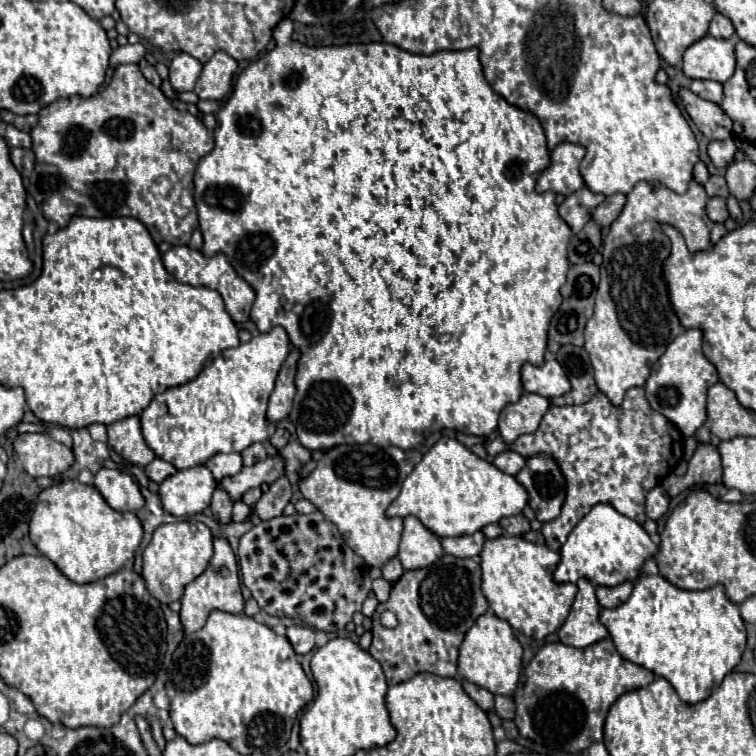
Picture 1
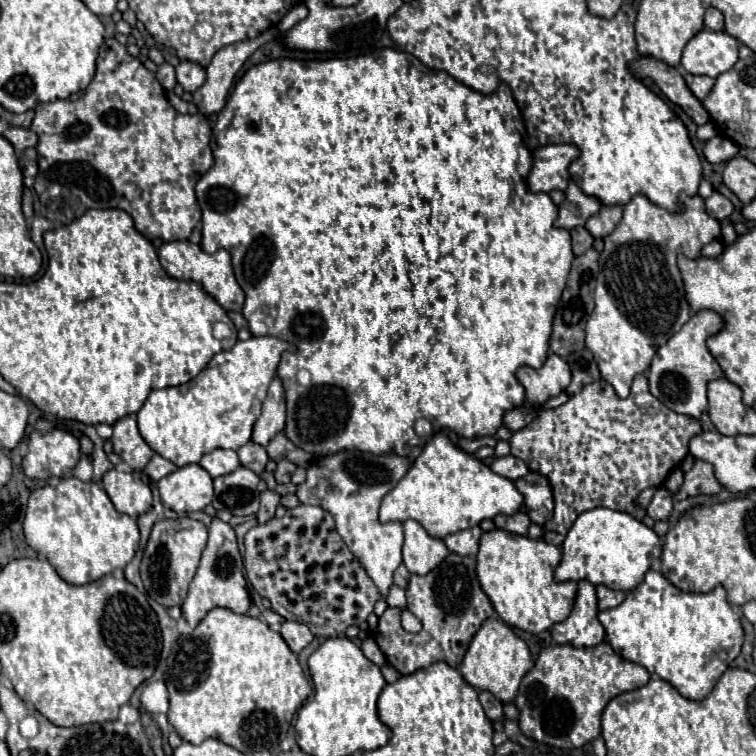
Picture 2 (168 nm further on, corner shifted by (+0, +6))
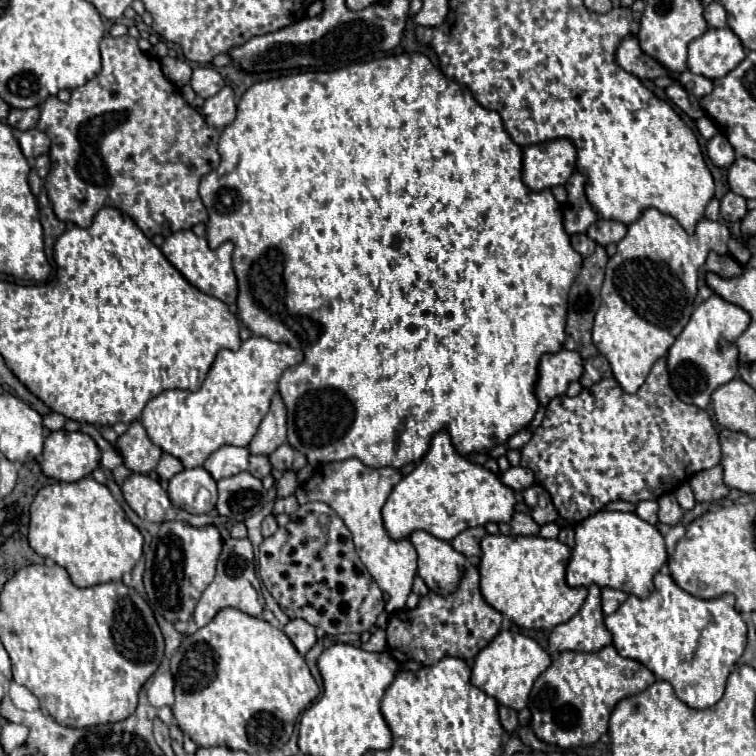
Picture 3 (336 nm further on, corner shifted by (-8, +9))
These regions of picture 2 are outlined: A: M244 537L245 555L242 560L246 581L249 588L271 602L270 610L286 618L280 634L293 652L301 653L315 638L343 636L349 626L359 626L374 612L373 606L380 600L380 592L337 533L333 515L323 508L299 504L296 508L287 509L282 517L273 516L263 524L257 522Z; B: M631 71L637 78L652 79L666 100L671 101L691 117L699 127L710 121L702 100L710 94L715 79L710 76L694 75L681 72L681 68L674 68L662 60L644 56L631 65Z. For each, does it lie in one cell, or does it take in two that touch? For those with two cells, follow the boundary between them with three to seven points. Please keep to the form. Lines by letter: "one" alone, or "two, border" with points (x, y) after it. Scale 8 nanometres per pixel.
A: two, border (286, 618), (289, 617), (302, 621), (315, 637)
B: two, border (683, 73), (686, 86), (701, 101)

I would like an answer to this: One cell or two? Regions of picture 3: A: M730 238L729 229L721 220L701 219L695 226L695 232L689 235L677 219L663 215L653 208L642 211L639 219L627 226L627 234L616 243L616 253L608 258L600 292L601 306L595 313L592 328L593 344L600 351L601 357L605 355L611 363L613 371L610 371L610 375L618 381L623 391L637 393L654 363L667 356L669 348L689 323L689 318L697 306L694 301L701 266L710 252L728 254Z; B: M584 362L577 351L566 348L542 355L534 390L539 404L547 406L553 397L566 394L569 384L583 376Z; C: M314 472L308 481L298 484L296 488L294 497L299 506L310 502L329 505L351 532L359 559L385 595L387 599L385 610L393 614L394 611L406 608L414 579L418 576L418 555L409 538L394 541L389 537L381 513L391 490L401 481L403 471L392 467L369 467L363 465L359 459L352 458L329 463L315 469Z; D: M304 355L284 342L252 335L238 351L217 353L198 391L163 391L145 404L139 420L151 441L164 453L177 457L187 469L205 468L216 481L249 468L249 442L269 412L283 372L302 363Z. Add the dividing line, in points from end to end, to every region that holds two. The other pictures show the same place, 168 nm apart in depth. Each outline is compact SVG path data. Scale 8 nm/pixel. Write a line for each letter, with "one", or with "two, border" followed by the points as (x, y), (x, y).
A: one
B: one
C: one
D: two, border (247, 448), (245, 446), (225, 444), (217, 448), (202, 465)

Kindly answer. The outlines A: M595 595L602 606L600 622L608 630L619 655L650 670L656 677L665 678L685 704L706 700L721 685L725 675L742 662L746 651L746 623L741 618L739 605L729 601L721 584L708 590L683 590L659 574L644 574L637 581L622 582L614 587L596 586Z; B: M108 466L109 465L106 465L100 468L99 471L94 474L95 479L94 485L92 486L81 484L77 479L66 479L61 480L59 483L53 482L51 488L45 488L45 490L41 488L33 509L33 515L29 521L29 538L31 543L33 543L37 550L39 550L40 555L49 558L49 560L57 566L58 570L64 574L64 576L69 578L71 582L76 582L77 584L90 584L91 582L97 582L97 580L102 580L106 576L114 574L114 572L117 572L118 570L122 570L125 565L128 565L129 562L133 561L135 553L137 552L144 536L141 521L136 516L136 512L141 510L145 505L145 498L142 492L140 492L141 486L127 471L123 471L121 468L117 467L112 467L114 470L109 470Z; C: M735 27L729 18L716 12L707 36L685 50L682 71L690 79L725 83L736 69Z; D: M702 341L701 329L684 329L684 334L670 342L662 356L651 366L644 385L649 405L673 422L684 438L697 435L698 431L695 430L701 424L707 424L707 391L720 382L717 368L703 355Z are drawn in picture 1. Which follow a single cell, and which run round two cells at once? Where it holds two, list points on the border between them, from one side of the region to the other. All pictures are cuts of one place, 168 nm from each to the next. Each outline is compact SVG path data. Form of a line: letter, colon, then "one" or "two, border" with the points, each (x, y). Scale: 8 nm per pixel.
A: two, border (634, 581), (632, 589), (624, 601), (614, 607), (602, 608)
B: two, border (94, 484), (94, 487), (114, 509), (118, 511), (133, 511), (135, 513)
C: two, border (707, 33), (714, 37), (734, 38)
D: one

